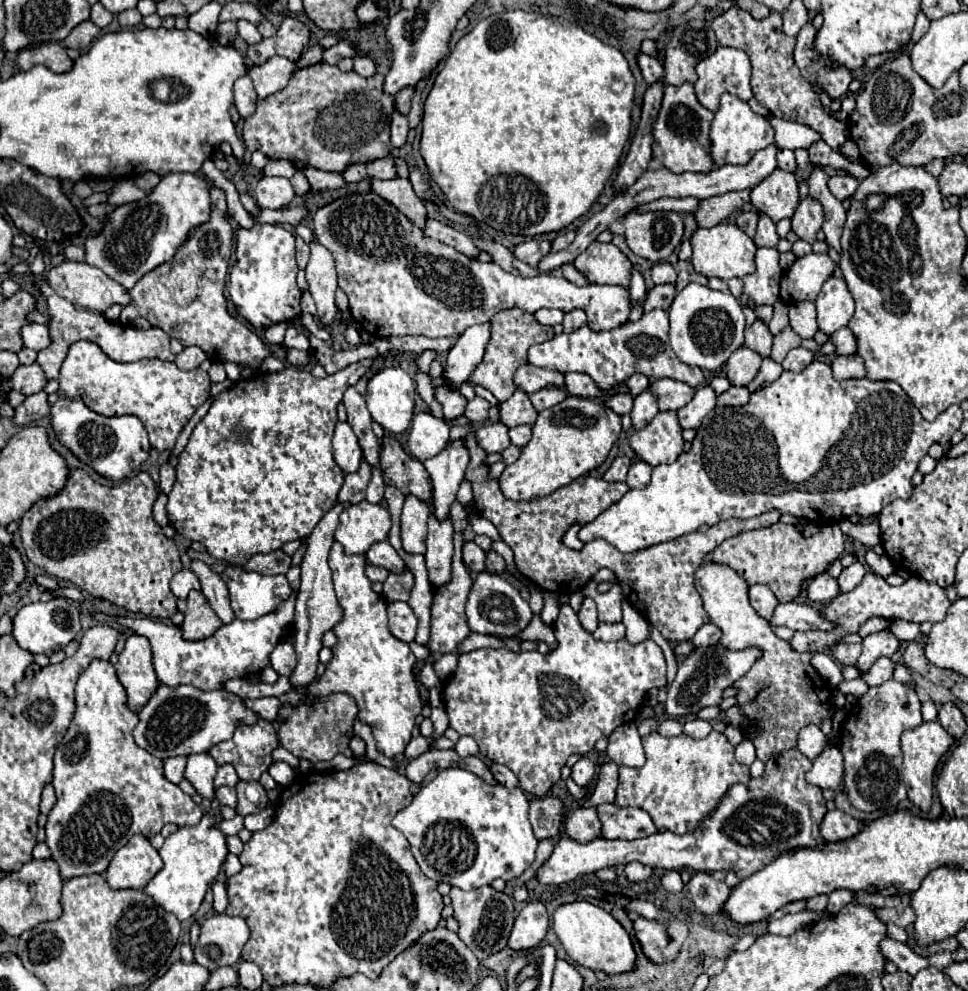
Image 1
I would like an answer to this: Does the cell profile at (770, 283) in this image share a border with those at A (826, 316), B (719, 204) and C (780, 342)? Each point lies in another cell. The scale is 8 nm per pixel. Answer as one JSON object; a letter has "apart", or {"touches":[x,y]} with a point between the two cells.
{"A":"apart","B":"apart","C":"apart"}

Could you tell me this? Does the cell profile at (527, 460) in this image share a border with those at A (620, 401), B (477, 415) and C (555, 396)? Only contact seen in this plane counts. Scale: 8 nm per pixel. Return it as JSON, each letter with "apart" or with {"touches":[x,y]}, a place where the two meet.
{"A":{"touches":[613,410]},"B":"apart","C":{"touches":[554,404]}}

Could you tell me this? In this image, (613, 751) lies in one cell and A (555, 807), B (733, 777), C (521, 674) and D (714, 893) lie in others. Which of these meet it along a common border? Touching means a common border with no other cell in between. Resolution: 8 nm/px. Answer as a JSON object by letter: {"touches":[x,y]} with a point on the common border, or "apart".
{"A":"apart","B":{"touches":[644,757]},"C":{"touches":[618,726]},"D":"apart"}

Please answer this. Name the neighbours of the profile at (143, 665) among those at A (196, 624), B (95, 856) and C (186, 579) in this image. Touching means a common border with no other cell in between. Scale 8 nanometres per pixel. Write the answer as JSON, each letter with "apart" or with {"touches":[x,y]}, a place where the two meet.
{"A":"apart","B":{"touches":[123,688]},"C":"apart"}

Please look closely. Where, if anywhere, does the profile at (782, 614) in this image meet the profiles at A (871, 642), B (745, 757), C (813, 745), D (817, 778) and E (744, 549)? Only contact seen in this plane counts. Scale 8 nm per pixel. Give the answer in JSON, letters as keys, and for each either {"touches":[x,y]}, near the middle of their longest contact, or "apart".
{"A":"apart","B":"apart","C":"apart","D":"apart","E":{"touches":[789,601]}}

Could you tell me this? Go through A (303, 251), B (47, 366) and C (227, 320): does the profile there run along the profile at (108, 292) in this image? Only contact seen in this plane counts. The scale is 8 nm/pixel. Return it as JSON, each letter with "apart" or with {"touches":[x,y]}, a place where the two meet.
{"A":"apart","B":{"touches":[69,300]},"C":{"touches":[129,298]}}

